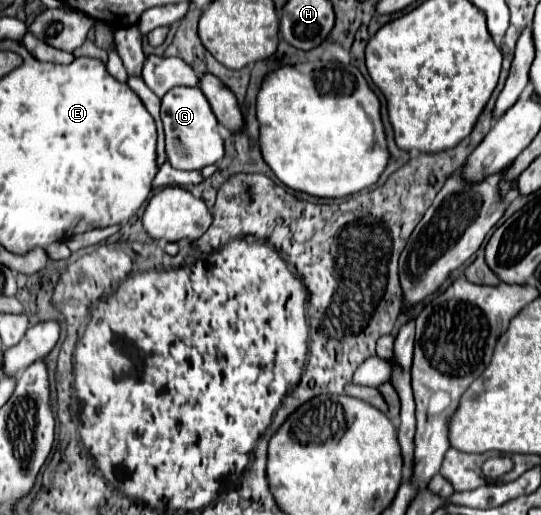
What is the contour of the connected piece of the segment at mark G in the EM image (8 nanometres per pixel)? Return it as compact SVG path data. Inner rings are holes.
M173 87L161 101L161 121L165 127L165 153L173 169L201 171L225 155L223 137L215 129L217 119L199 87Z

